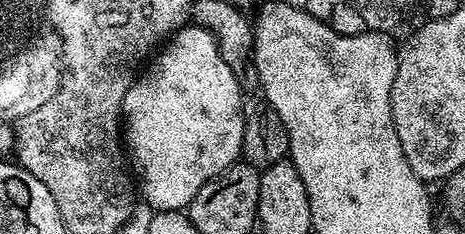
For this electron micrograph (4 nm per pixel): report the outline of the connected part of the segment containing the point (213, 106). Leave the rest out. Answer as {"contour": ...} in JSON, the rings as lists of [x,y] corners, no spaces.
{"contour":[[[197,25],[181,27],[171,35],[165,46],[153,56],[149,66],[135,78],[128,93],[124,93],[124,147],[132,163],[134,158],[138,166],[136,179],[140,184],[140,195],[142,191],[141,198],[151,211],[182,211],[189,208],[192,197],[196,197],[208,181],[223,175],[239,162],[247,117],[247,112],[242,111],[242,98],[242,86],[228,67],[228,61],[220,57],[216,37],[212,37],[208,29]]]}

